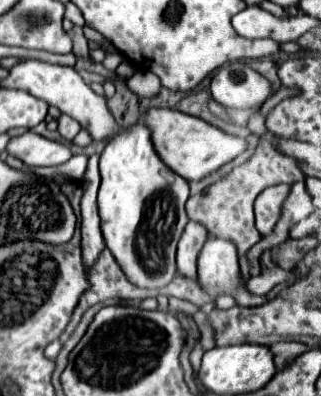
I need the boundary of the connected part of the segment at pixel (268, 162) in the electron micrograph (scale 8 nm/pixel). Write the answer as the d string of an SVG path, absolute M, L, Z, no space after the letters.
M259 139L257 149L249 157L249 161L235 167L227 177L215 181L201 193L191 195L187 203L201 203L201 217L205 217L207 231L215 237L219 235L219 237L231 241L237 247L239 255L245 255L261 239L261 233L257 231L255 217L253 217L255 197L271 185L279 185L279 183L293 185L295 181L299 181L299 177L301 177L299 161L295 157L287 157L287 155L275 151L269 141Z

